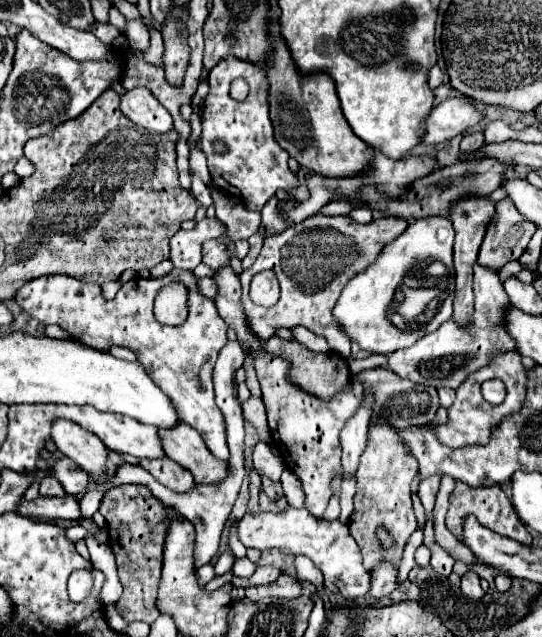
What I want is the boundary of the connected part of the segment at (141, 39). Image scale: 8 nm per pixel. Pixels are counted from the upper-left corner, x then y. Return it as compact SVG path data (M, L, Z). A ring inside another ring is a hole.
M141 19L127 21L125 37L127 37L131 49L139 49L139 51L149 49L149 31L147 31L147 27L145 27L145 23Z

